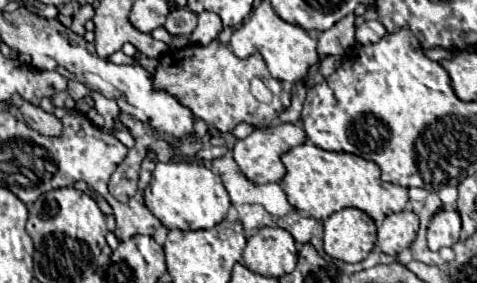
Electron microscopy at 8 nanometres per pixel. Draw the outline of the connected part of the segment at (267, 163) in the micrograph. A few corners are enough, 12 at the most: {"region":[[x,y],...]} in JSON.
{"region":[[271,124],[233,146],[255,184],[285,176],[281,156],[307,140],[299,124]]}

